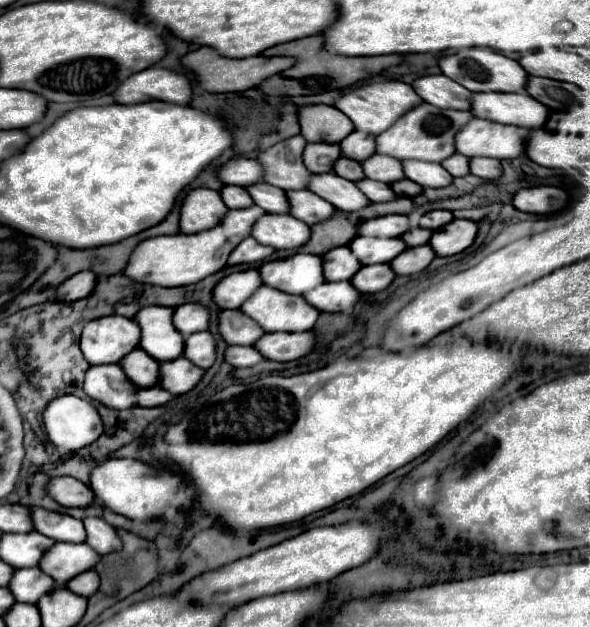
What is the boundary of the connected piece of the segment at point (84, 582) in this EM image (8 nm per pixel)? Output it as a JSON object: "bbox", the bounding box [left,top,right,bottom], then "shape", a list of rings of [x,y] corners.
{"bbox":[67,569,99,597],"shape":[[[93,569],[91,571],[83,571],[75,579],[67,581],[67,587],[73,593],[81,595],[81,597],[89,597],[89,595],[93,595],[99,589],[99,575]]]}

